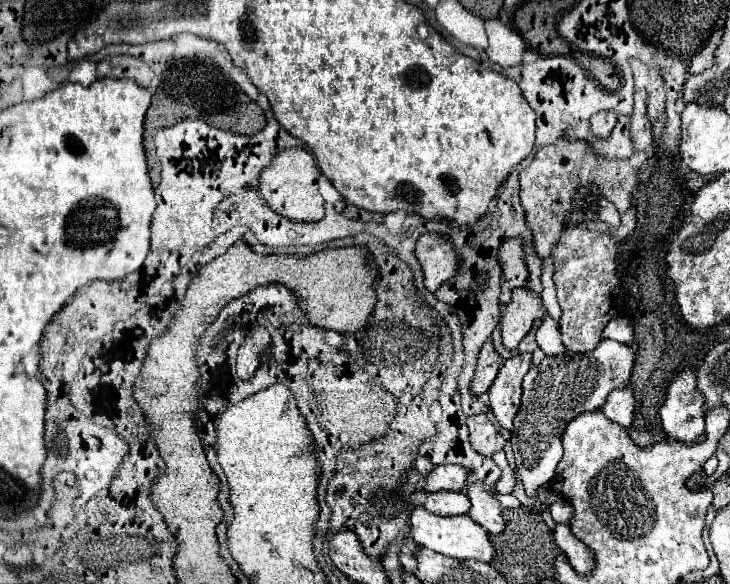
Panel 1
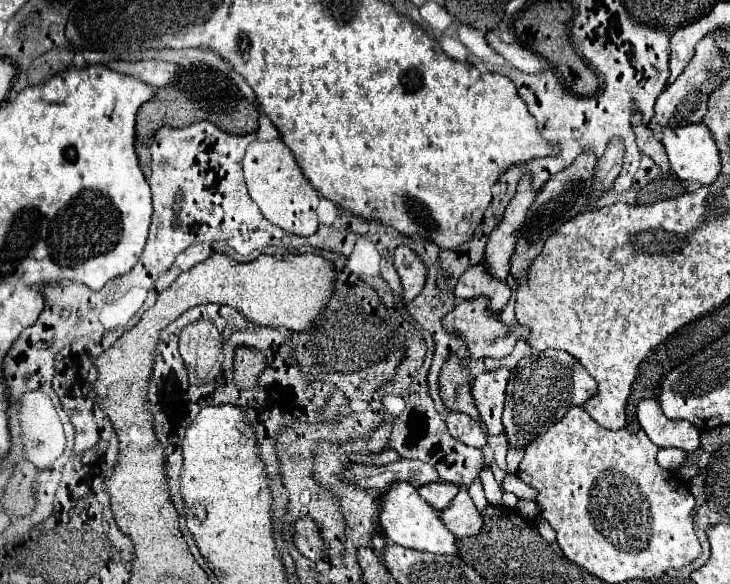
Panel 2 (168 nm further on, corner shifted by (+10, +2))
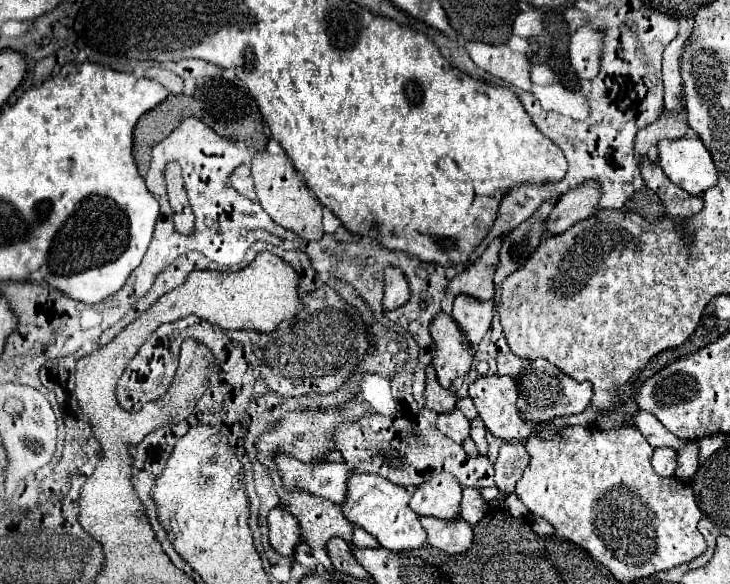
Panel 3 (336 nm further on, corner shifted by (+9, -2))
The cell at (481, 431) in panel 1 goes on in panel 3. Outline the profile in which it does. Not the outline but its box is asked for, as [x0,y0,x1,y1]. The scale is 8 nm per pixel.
[437,409,471,443]

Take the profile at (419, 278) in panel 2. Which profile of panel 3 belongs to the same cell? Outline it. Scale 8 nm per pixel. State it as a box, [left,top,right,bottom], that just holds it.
[383,267,411,311]

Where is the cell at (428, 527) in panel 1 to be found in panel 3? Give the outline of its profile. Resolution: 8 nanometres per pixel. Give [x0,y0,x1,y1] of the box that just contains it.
[343,473,427,551]

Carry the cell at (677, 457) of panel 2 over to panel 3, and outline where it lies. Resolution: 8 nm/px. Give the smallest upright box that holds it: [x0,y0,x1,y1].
[651,447,677,477]

